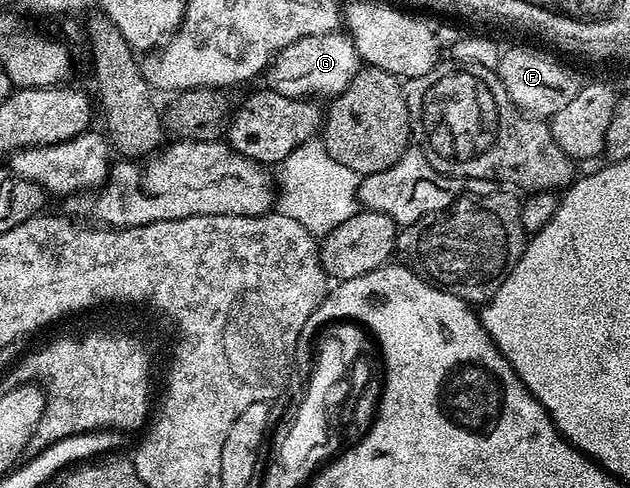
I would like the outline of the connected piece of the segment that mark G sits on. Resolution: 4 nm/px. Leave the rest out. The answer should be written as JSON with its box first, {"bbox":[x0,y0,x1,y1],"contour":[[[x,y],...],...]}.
{"bbox":[265,32,361,98],"contour":[[[332,32],[293,40],[293,44],[289,44],[271,59],[265,71],[265,79],[267,78],[266,85],[281,96],[290,98],[319,96],[315,94],[334,96],[340,94],[350,84],[360,69],[361,59],[351,35],[346,32]]]}

